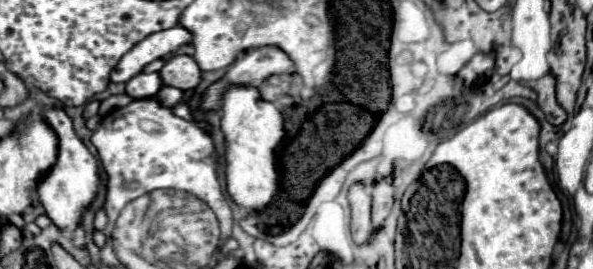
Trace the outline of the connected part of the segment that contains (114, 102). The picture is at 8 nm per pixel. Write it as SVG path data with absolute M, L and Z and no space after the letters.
M121 94L121 96L109 96L109 98L105 98L105 100L101 102L99 114L107 114L107 112L111 112L111 110L115 110L115 108L121 108L121 106L129 104L129 102L131 102L131 98L127 98L127 94Z

